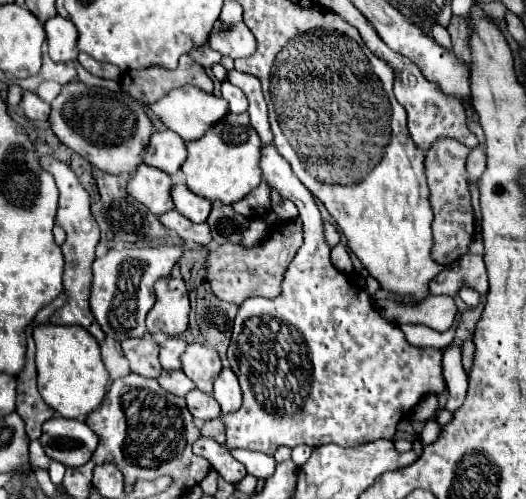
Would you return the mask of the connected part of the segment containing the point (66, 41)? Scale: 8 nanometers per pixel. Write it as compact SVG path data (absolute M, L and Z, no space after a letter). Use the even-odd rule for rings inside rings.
M53 16L45 22L49 56L55 62L71 62L77 58L77 28L63 16Z

